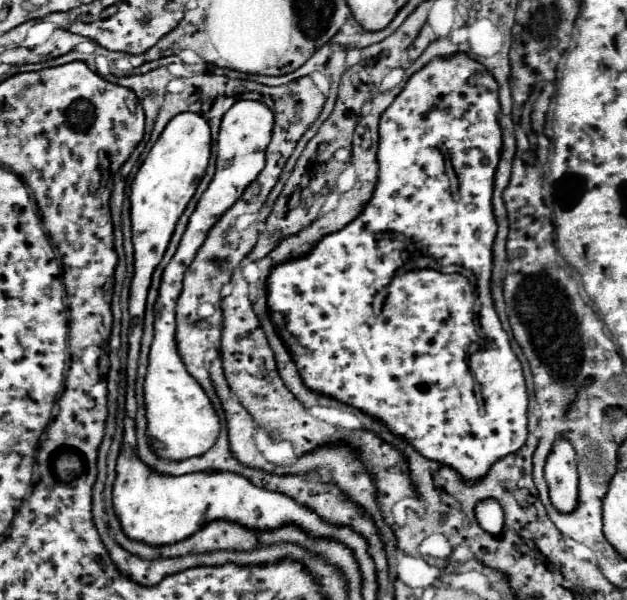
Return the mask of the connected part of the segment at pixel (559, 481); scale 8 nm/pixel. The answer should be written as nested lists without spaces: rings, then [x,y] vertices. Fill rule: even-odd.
[[[559,439],[545,465],[545,479],[549,485],[551,503],[565,515],[579,505],[579,473],[575,463],[575,451],[567,439]]]

